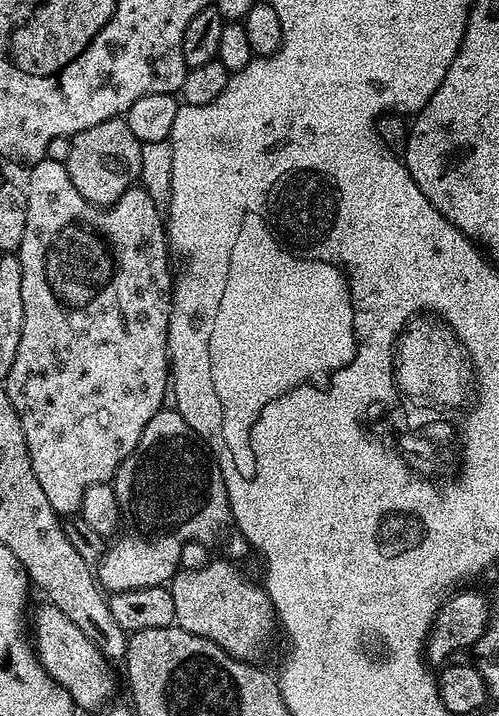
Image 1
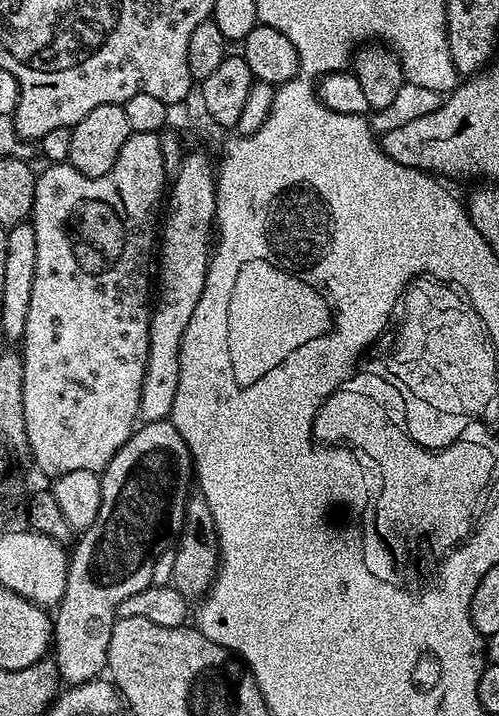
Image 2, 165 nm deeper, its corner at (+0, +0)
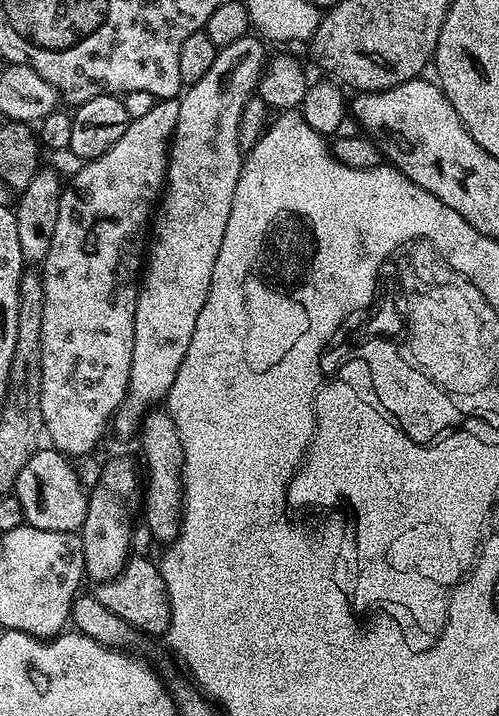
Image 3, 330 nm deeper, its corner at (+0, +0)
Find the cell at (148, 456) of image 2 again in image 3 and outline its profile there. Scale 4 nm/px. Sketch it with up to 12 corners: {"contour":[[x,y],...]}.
{"contour":[[112,460],[91,485],[81,542],[87,579],[130,559],[142,480]]}

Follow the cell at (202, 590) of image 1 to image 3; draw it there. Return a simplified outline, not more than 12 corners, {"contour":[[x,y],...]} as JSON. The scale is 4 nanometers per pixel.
{"contour":[[153,410],[138,433],[148,480],[142,520],[167,546],[180,535],[180,426]]}

